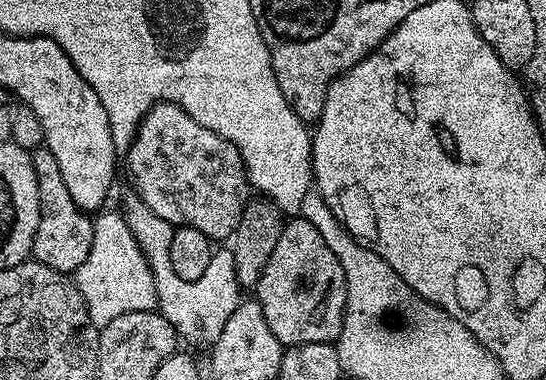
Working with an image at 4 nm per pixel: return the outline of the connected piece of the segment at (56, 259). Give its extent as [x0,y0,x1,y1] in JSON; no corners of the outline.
[30,147,94,275]

